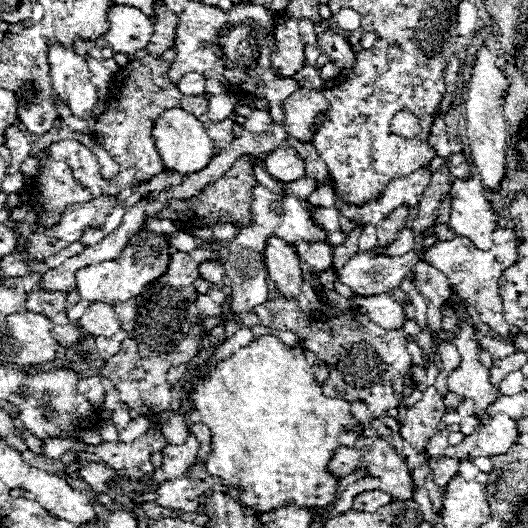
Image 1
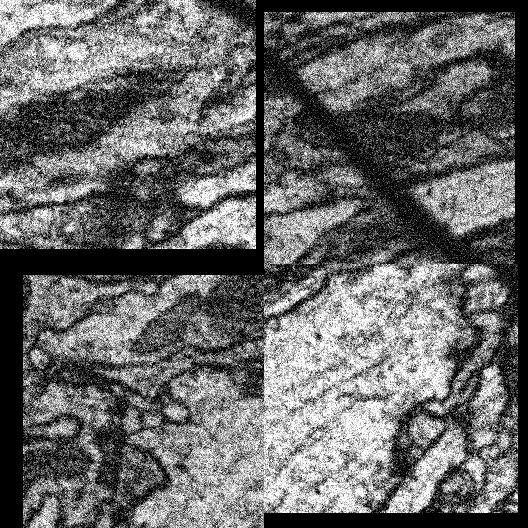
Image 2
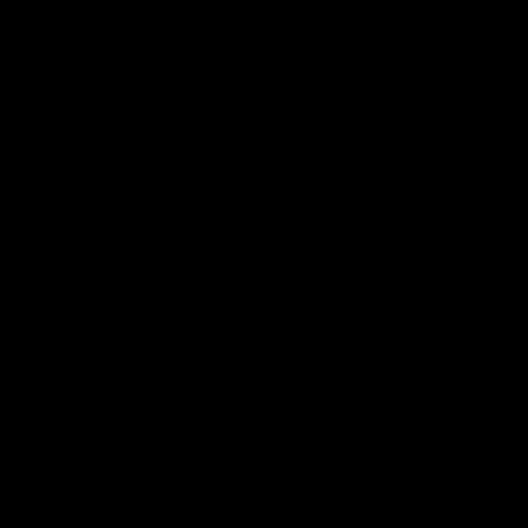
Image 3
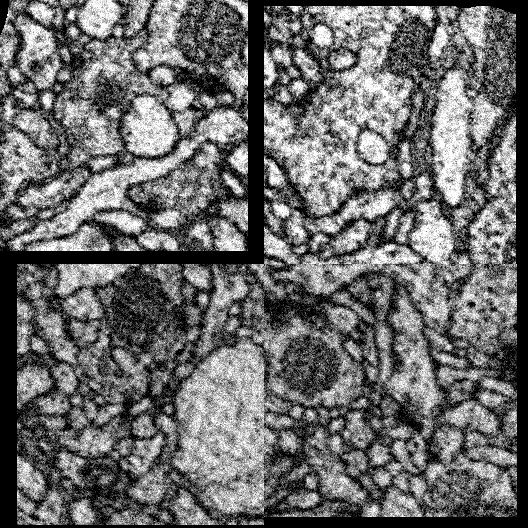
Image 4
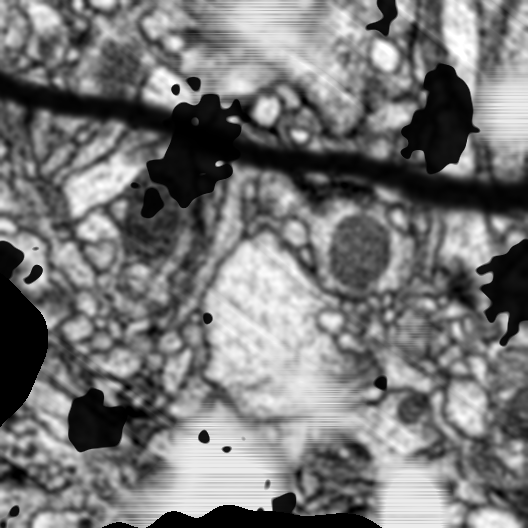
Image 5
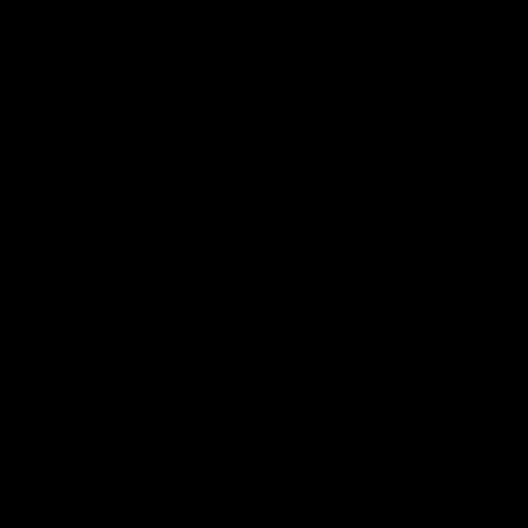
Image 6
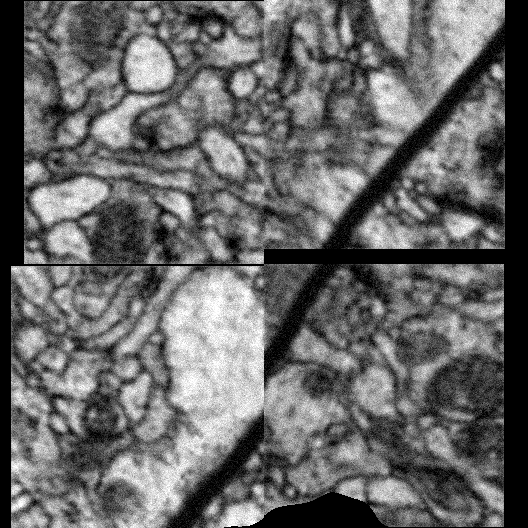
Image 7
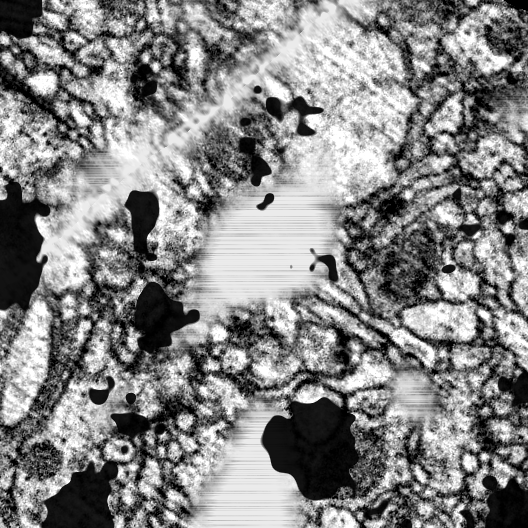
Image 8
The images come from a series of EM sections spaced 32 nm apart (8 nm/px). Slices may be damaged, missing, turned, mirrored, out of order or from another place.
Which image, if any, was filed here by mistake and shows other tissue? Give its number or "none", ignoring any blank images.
2

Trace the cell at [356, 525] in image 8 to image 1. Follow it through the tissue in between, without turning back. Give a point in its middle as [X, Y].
[131, 31]

